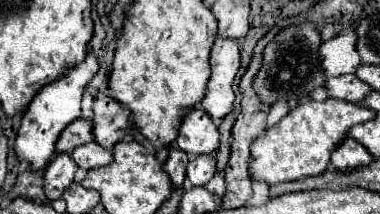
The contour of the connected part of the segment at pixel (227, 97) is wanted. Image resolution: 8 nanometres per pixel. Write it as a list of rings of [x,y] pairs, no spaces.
[[[218,36],[212,46],[210,66],[212,66],[212,76],[206,86],[206,94],[202,98],[202,108],[218,122],[228,112],[232,112],[234,104],[232,80],[240,68],[238,40],[228,40]]]

